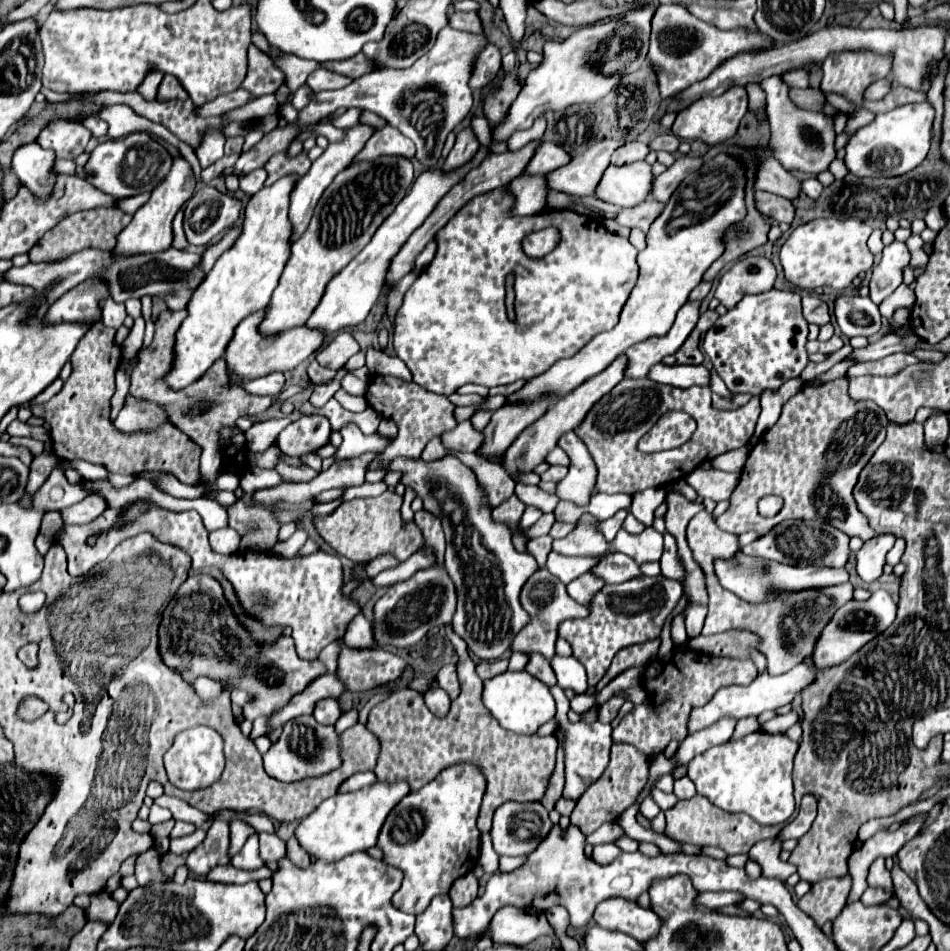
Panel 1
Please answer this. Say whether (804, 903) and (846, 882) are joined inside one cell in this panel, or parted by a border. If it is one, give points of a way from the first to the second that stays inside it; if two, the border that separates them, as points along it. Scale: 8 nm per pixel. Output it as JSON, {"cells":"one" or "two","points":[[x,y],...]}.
{"cells":"one","points":[[825,905]]}

